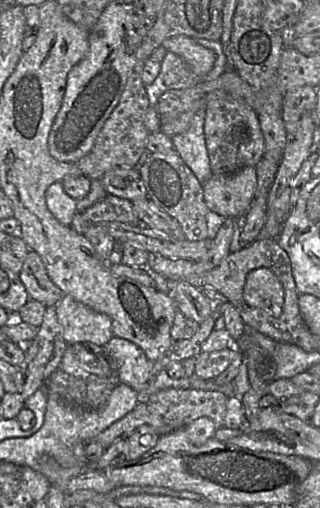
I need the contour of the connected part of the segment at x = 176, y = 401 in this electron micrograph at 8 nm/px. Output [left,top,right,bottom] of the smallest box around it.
[145,388,228,436]

